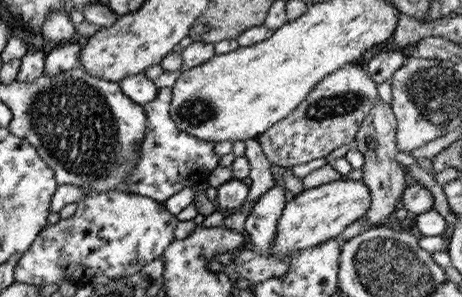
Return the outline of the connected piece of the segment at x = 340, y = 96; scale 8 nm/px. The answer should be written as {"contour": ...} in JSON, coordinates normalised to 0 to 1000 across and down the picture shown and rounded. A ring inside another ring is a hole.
{"contour":[[[753,219],[714,246],[680,286],[680,300],[667,313],[662,333],[632,370],[613,407],[602,407],[587,434],[554,465],[565,488],[571,525],[584,549],[613,566],[632,566],[639,556],[662,552],[682,535],[710,529],[723,505],[740,488],[766,481],[771,448],[779,434],[805,360],[823,333],[818,320],[818,279],[810,279],[792,229],[784,219]]]}

